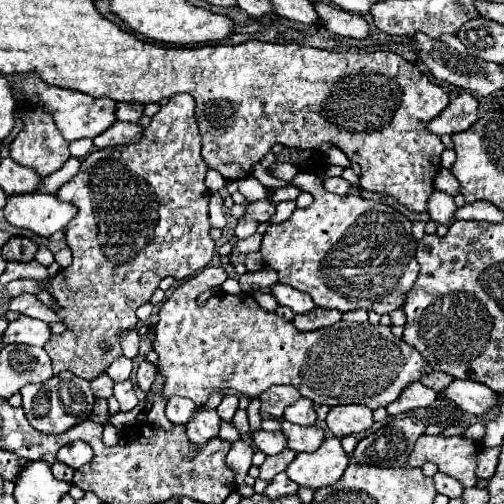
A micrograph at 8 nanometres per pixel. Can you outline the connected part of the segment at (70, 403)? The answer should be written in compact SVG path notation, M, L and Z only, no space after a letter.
M62 371L44 383L26 383L20 389L20 395L26 419L30 425L34 425L34 429L44 433L64 433L66 429L88 419L94 407L94 393L90 389L90 383L70 371Z

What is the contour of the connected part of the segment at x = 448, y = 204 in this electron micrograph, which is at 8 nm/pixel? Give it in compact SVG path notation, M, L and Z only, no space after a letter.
M434 189L428 197L428 213L432 217L432 221L436 223L446 223L456 211L454 199L448 193L442 193L438 189Z

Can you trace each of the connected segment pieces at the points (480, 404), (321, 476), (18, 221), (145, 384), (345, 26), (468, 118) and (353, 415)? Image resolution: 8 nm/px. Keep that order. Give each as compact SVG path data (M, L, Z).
M454 381L444 391L444 397L448 397L460 409L472 415L484 415L490 407L498 405L498 393L486 387L484 383L474 383L474 381Z
M330 437L324 439L318 451L314 453L298 453L296 459L288 465L288 477L300 487L320 489L334 485L344 469L348 467L348 455L344 453L340 439Z
M44 193L12 195L4 207L4 217L10 225L34 231L42 237L64 231L76 213L78 209L72 203Z
M142 361L138 371L136 371L136 381L138 381L138 387L146 393L154 381L154 375L156 375L156 367L150 363L150 361Z
M314 3L314 11L318 13L320 23L336 35L354 37L354 39L366 39L368 37L368 23L362 15L348 13L344 9L328 5L328 3Z
M462 93L450 101L448 109L442 115L434 117L428 123L428 131L434 135L452 135L466 131L478 119L478 101L470 93Z
M336 405L330 409L326 425L336 437L346 437L370 429L374 417L366 405Z

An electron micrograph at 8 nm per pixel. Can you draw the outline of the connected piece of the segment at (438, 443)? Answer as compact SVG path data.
M422 435L416 443L414 455L410 459L408 467L420 467L426 461L432 461L438 465L438 469L456 481L460 481L462 487L474 487L476 485L476 455L478 455L478 443L464 439L464 437L428 437Z

